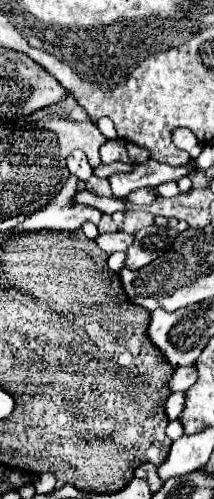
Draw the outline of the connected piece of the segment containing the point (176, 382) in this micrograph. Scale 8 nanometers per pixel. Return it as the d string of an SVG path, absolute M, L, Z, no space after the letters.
M195 365L193 367L181 367L181 369L175 369L173 375L171 375L171 381L169 381L169 389L175 393L175 391L187 391L193 383L197 381L197 371L195 371Z

